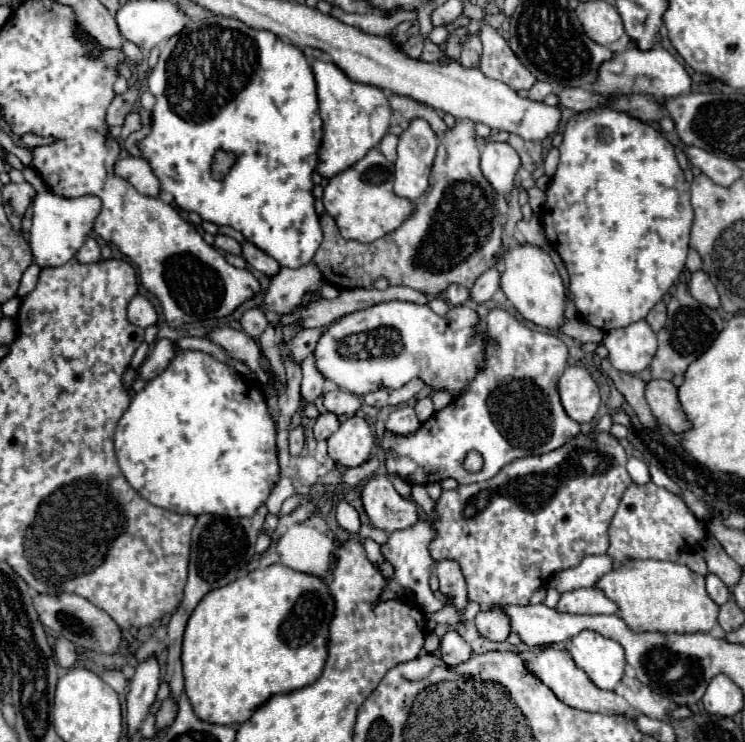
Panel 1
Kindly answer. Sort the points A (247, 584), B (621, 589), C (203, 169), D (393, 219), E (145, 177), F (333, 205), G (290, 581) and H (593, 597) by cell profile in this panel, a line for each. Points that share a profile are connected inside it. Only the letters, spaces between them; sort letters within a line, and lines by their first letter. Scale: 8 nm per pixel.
A G
B
C
D F
E
H

